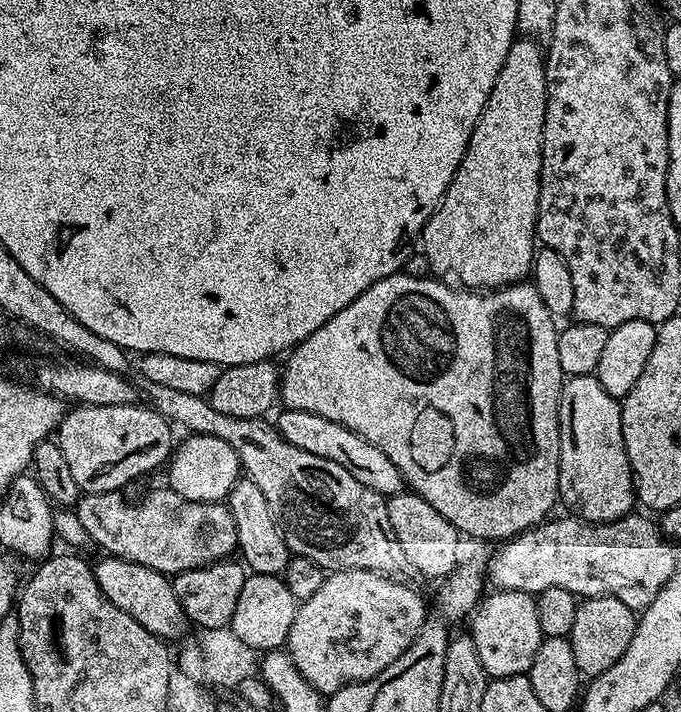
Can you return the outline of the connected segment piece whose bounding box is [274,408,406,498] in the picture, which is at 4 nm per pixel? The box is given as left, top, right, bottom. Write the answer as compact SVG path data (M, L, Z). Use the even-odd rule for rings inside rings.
M284 408L281 416L274 420L278 434L286 438L286 442L291 442L293 446L298 446L302 450L307 450L309 454L318 454L318 458L326 458L330 462L338 462L342 470L350 470L362 486L370 486L382 497L396 496L405 491L406 485L398 466L374 446L374 442L366 442L354 430L346 430L346 426L338 426L338 422L330 422L330 418L322 418L318 414L310 414L306 410L294 410Z

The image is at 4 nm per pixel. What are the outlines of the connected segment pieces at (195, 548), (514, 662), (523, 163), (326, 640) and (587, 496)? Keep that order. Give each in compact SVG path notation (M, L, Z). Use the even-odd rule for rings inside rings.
M167 486L154 489L141 504L127 504L122 497L120 492L94 492L81 495L74 505L78 522L82 522L86 534L90 534L93 545L97 549L104 548L100 550L109 556L141 564L155 572L175 574L213 564L215 560L231 557L237 551L236 527L227 503L207 504L184 500Z
M489 591L477 604L470 623L470 635L478 650L478 658L492 678L527 674L541 640L545 639L538 626L536 596L528 592Z
M517 38L512 41L510 54L506 54L506 62L502 70L498 70L498 82L494 82L494 90L490 90L490 98L486 98L486 106L474 126L474 134L470 134L470 142L446 194L434 214L428 220L422 233L422 250L428 259L428 267L437 277L449 278L457 276L459 283L468 290L499 290L506 284L521 283L532 271L532 259L536 256L538 241L536 238L536 215L538 214L538 198L540 197L540 167L542 166L542 142L544 141L544 115L548 101L548 79L544 73L545 49L535 39Z
M342 570L325 575L322 586L318 586L315 594L310 594L296 609L294 626L290 626L290 634L286 651L294 666L322 694L331 694L342 686L362 682L382 674L390 662L402 658L406 650L414 642L414 638L422 630L426 619L424 600L399 579L386 576L374 570Z
M593 374L590 376L570 376L565 379L564 389L560 395L560 473L558 482L560 483L560 500L569 508L569 513L575 514L579 519L586 520L590 524L608 524L612 520L621 520L623 516L629 515L633 511L632 504L637 503L636 486L632 474L632 467L626 454L626 446L622 438L622 418L620 417L621 401L617 397L606 394L602 390L602 382Z

